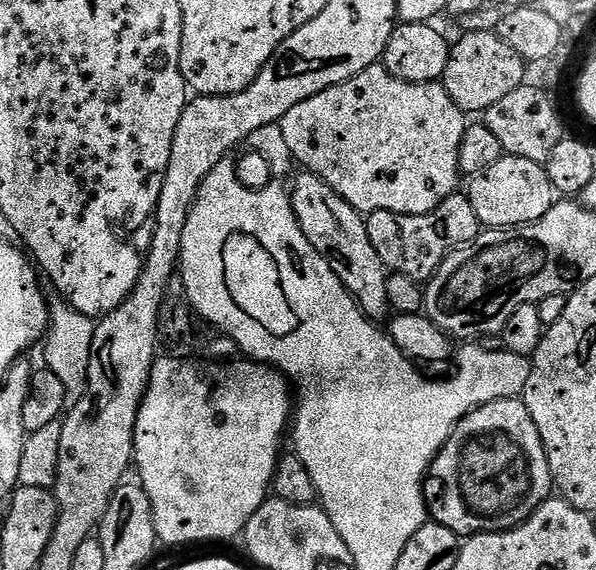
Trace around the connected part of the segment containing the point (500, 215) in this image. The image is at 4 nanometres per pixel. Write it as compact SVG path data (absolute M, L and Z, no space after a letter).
M502 156L495 166L483 170L483 174L472 177L468 181L467 195L471 206L475 206L475 214L479 214L479 222L486 229L519 228L522 224L533 224L541 220L547 210L555 203L553 183L549 180L544 167L527 158Z

